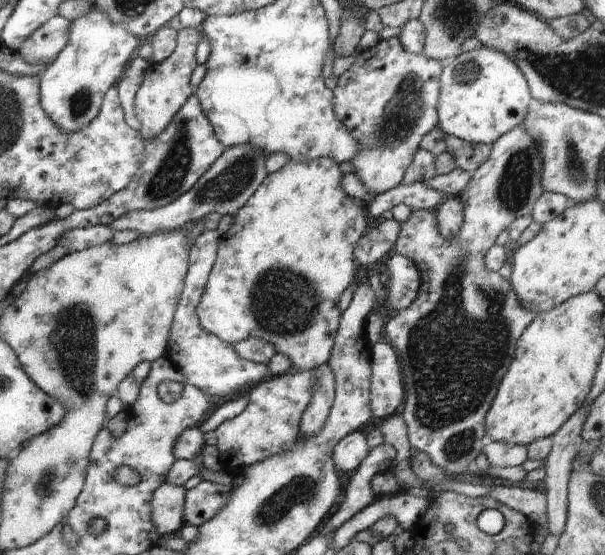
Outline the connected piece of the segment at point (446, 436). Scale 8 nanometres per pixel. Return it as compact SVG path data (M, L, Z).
M522 125L514 127L492 144L489 159L471 173L468 186L457 196L464 213L457 237L449 240L441 237L434 211L412 210L402 223L394 245L397 254L413 260L422 283L417 299L407 309L389 317L384 325L383 338L396 351L402 367L406 392L399 413L407 424L411 447L419 452L425 451L433 465L455 478L474 469L475 459L483 452L486 413L516 355L517 340L537 316L520 304L509 280L499 272L491 271L484 259L501 231L517 218L529 216L532 212L535 202L544 192L540 182L541 170L540 144Z

